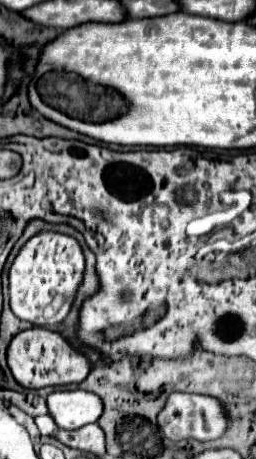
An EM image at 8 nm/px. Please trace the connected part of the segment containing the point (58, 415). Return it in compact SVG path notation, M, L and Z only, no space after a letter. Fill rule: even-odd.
M55 391L47 397L49 415L61 429L79 429L97 423L103 413L103 401L89 391Z

